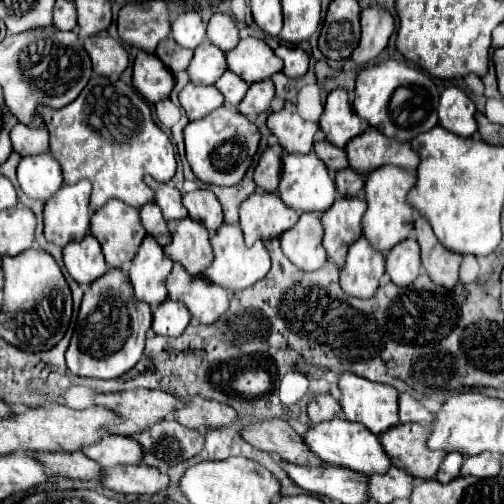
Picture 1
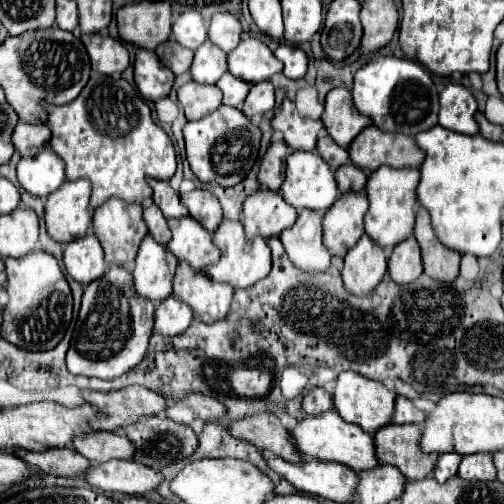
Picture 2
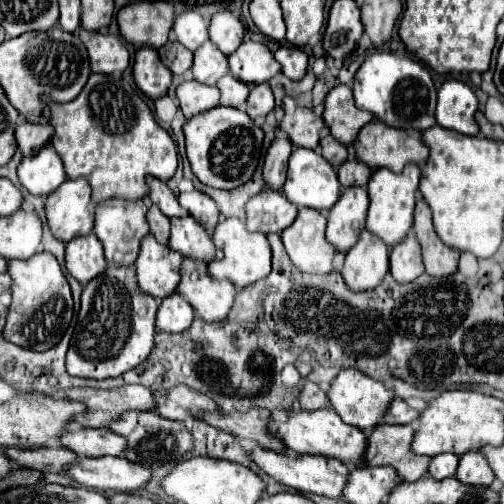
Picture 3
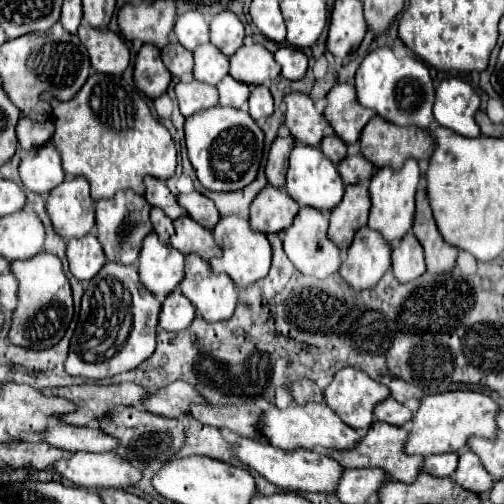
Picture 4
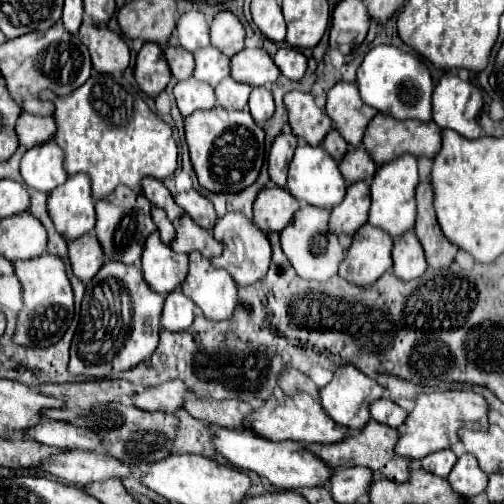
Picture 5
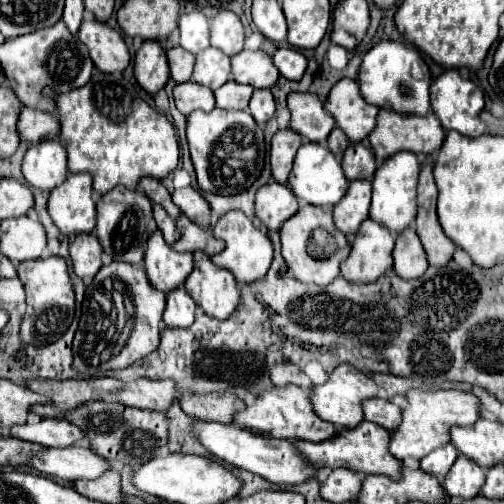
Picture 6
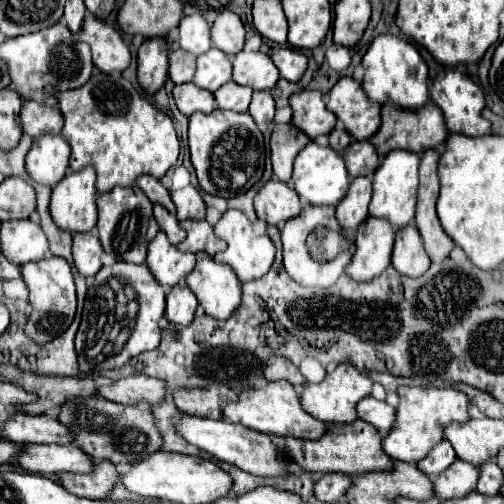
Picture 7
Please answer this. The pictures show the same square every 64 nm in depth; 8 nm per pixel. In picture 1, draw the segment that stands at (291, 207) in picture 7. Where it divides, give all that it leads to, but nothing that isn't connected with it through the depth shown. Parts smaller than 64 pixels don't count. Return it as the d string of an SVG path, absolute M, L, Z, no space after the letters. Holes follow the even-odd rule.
M254 192L240 206L240 228L244 240L252 246L256 240L272 240L292 228L298 220L298 212L288 208L276 194Z

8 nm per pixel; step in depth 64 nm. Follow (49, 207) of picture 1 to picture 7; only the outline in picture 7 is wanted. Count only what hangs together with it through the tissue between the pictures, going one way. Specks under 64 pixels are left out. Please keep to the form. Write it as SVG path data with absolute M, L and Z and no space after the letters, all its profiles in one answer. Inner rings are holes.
M84 168L70 172L52 188L50 214L54 224L66 232L90 232L96 226L96 172Z

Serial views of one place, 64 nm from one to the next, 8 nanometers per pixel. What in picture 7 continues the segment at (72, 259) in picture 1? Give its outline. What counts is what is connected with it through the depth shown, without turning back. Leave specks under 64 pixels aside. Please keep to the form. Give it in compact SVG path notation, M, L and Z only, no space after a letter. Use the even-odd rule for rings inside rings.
M96 230L74 234L74 238L72 238L72 258L74 258L76 270L84 278L94 276L102 268L100 256L102 256L102 246L100 246L100 240L96 236Z

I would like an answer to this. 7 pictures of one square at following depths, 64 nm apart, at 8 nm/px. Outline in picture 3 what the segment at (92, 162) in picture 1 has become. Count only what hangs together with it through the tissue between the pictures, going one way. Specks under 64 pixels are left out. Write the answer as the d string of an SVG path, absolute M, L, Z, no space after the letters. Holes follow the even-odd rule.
M92 74L84 90L74 98L72 102L66 104L56 104L50 102L50 124L54 126L54 136L52 136L52 146L64 160L66 176L68 178L80 178L86 176L86 180L92 186L92 202L98 204L108 198L124 198L124 200L140 200L148 194L148 186L144 178L156 176L160 180L170 180L176 172L178 166L178 154L176 146L170 138L170 134L158 126L154 120L150 108L146 102L140 98L136 86L128 84L124 78L116 76L100 76Z

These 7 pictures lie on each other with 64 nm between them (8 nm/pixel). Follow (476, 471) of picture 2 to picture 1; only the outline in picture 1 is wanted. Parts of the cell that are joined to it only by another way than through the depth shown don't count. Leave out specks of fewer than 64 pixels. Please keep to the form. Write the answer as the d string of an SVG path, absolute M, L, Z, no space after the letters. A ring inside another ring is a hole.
M482 452L476 456L464 458L462 464L462 476L478 476L478 478L488 478L488 476L498 476L500 472L500 458L490 452Z

